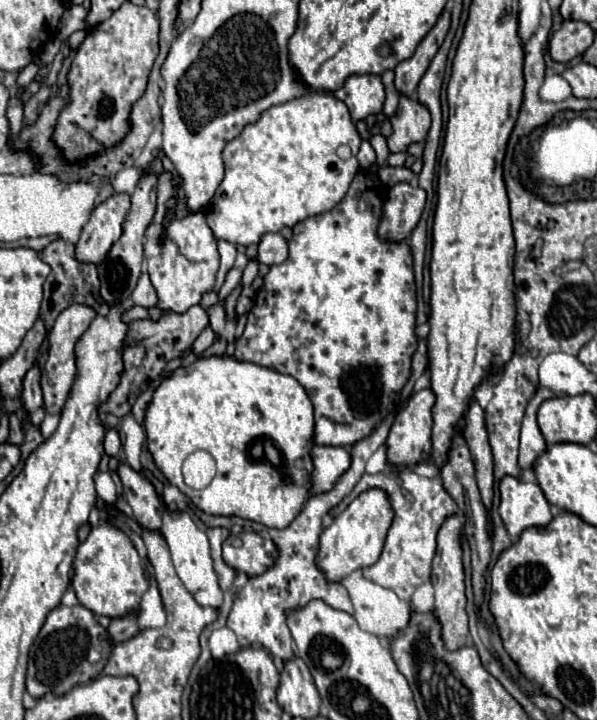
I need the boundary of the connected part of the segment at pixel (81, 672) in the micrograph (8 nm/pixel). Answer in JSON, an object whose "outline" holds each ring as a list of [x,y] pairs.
{"outline":[[[57,605],[45,625],[41,627],[31,653],[29,653],[29,671],[27,671],[27,691],[29,695],[45,695],[53,691],[55,695],[63,695],[69,687],[77,683],[87,683],[89,679],[97,677],[113,649],[113,639],[105,627],[101,627],[95,615],[83,605]]]}

